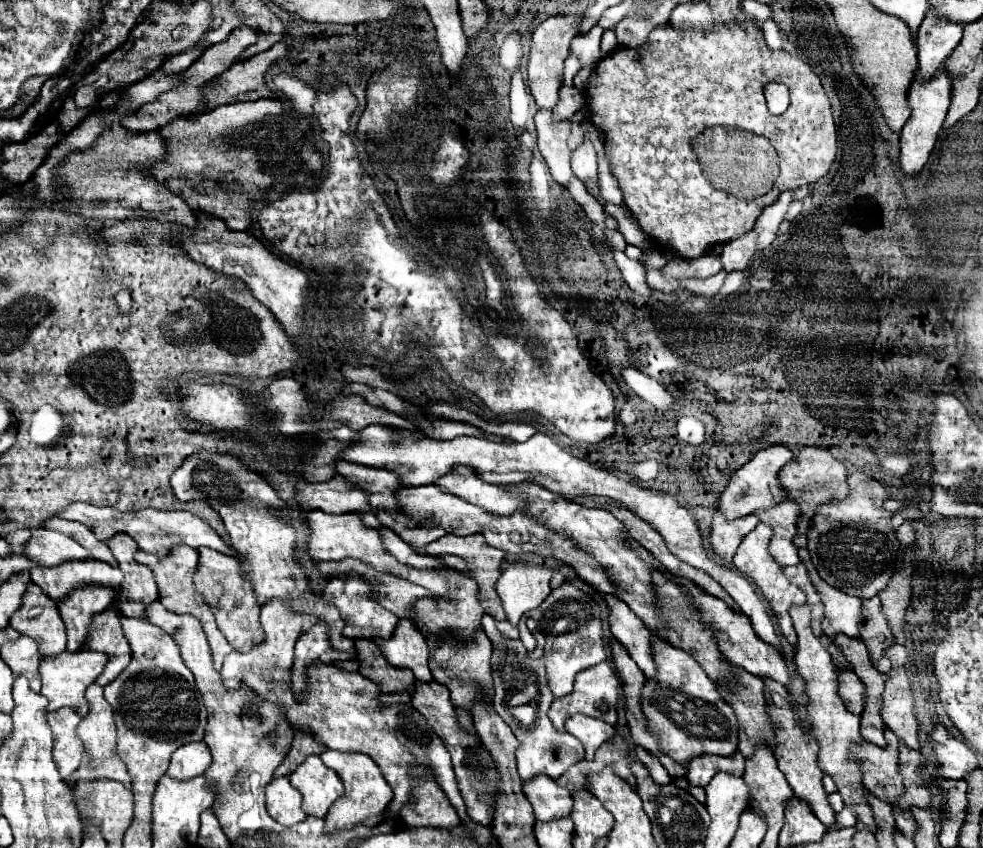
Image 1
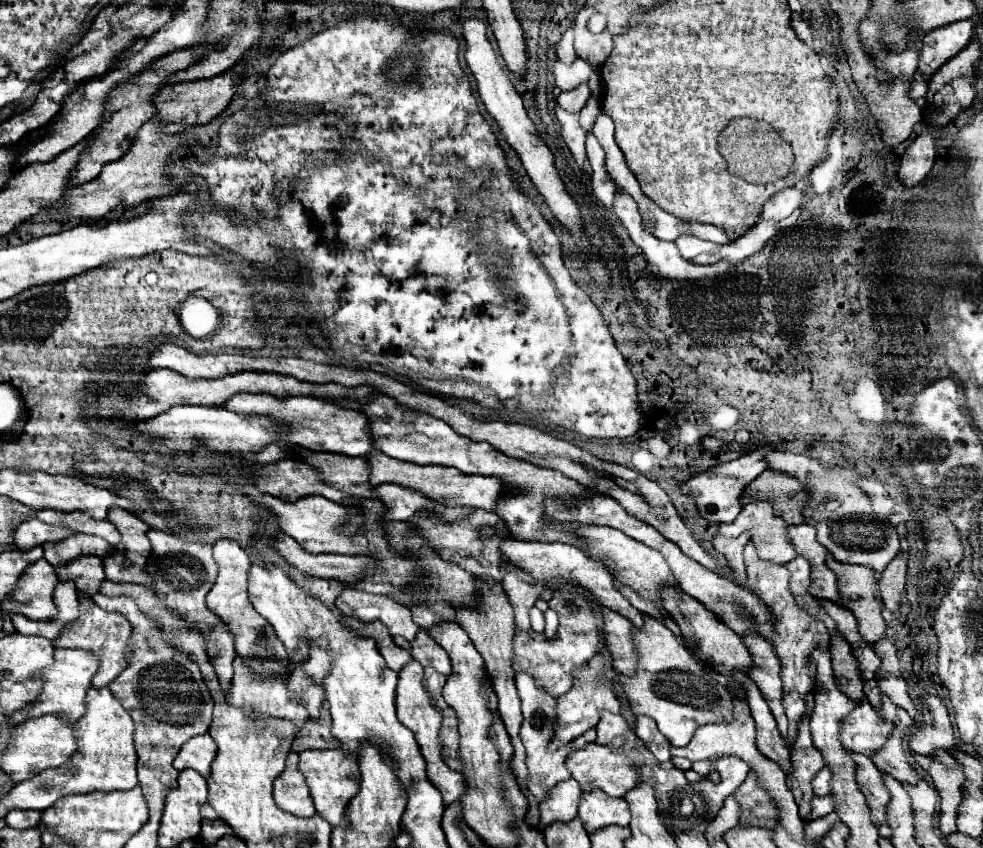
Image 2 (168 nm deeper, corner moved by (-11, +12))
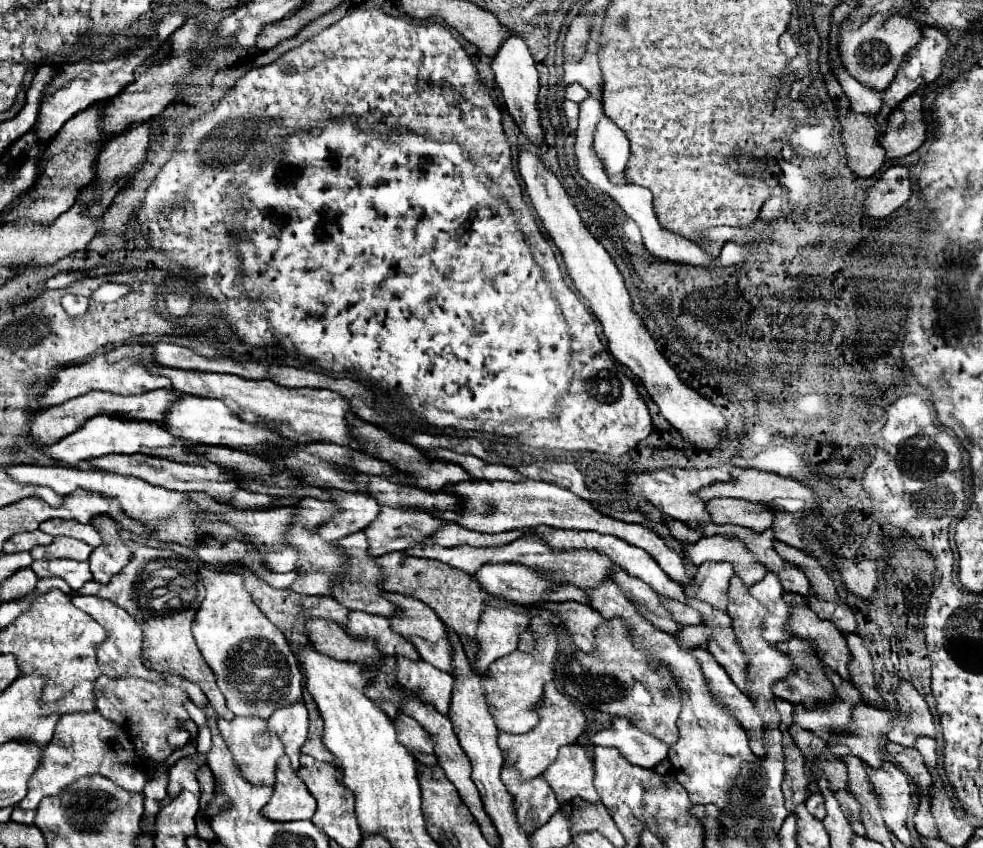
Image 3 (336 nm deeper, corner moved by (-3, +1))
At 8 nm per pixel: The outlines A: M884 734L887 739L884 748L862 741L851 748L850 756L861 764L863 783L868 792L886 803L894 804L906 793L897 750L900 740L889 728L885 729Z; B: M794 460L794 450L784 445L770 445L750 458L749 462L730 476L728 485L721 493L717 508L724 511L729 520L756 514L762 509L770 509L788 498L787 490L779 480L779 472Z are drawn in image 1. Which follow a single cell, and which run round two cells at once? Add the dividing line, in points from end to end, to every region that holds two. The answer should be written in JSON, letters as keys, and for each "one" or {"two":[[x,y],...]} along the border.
{"A":"one","B":"one"}

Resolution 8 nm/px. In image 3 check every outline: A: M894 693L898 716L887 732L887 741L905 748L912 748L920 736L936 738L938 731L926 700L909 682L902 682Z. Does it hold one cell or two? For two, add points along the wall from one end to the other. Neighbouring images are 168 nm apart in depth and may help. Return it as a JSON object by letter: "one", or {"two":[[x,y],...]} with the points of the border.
{"A":"one"}

